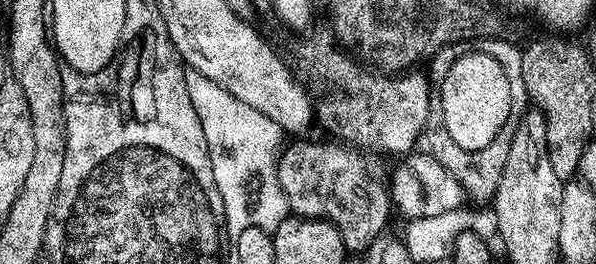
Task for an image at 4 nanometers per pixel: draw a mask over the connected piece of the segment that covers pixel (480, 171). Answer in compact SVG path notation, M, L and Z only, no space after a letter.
M484 40L478 46L480 52L496 58L498 64L505 70L512 93L509 118L506 120L505 126L494 136L494 140L491 140L490 144L480 151L466 151L465 148L454 144L454 140L450 138L450 133L447 132L446 124L443 122L442 100L439 93L436 92L430 96L430 112L426 116L422 135L423 145L428 145L425 147L430 157L438 160L438 164L442 164L442 168L446 168L450 172L450 176L454 176L454 180L458 180L458 184L462 184L465 193L471 199L472 197L477 198L480 201L477 203L480 204L487 203L484 202L487 198L488 201L495 199L498 180L502 180L502 168L506 168L506 156L510 156L512 138L516 134L520 117L530 106L529 96L522 80L522 50L520 46L511 46L510 43L511 41L508 40Z

